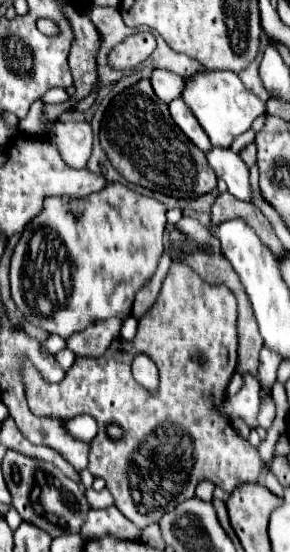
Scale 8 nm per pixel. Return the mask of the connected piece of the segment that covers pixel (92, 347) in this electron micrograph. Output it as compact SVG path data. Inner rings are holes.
M109 318L91 324L89 328L67 338L67 348L71 348L77 356L101 356L113 342L113 338L119 338L123 320L125 318Z

